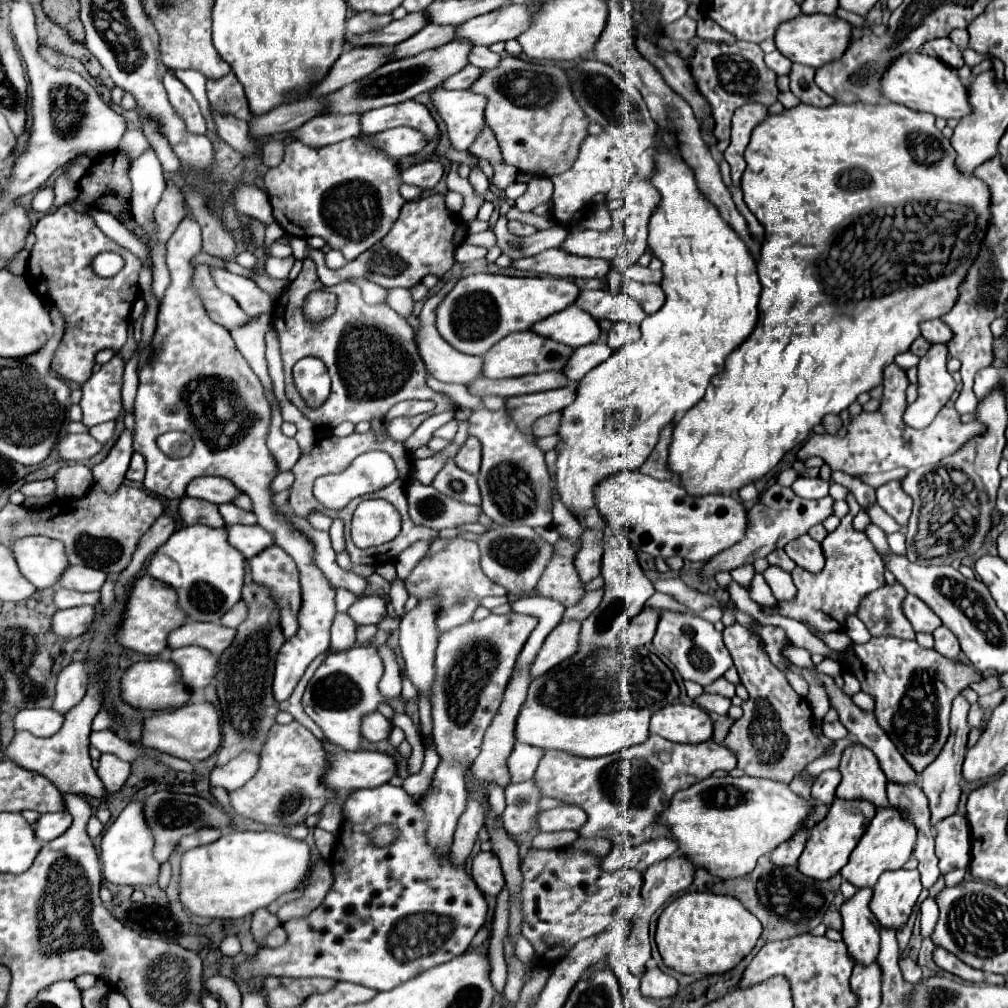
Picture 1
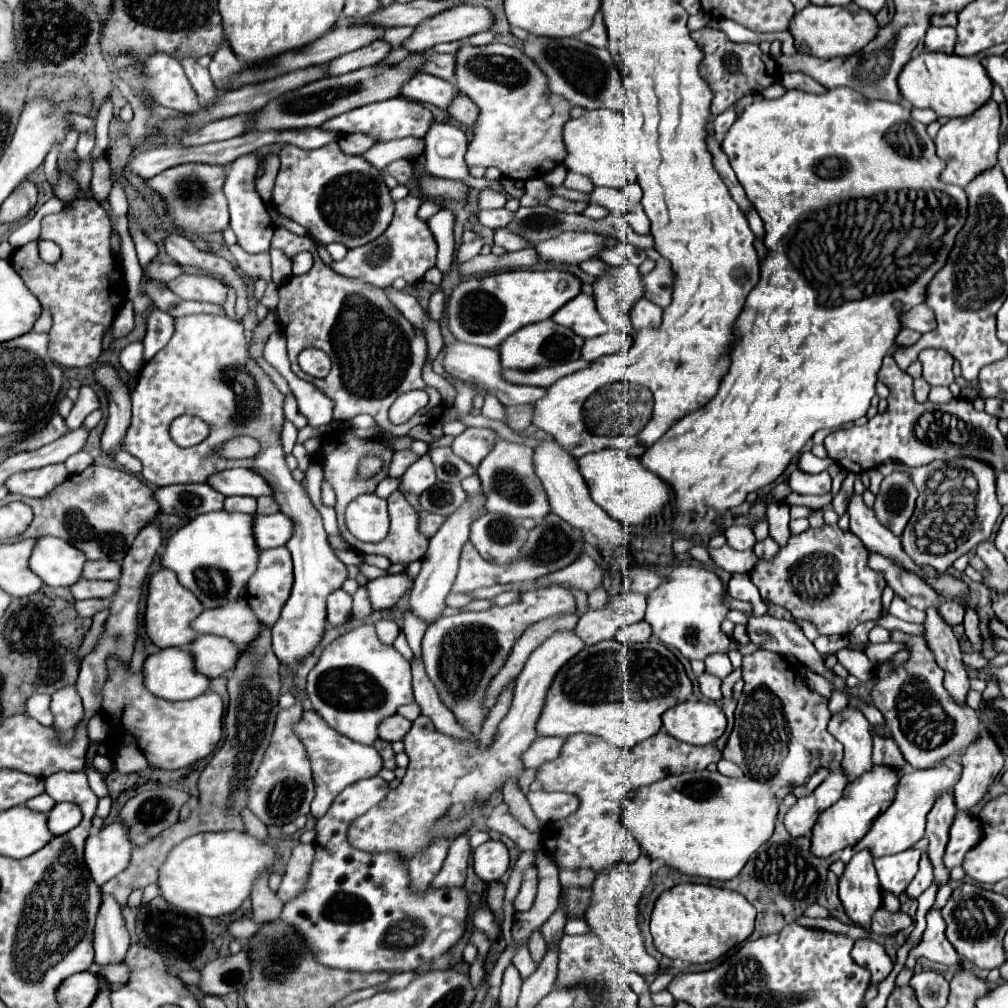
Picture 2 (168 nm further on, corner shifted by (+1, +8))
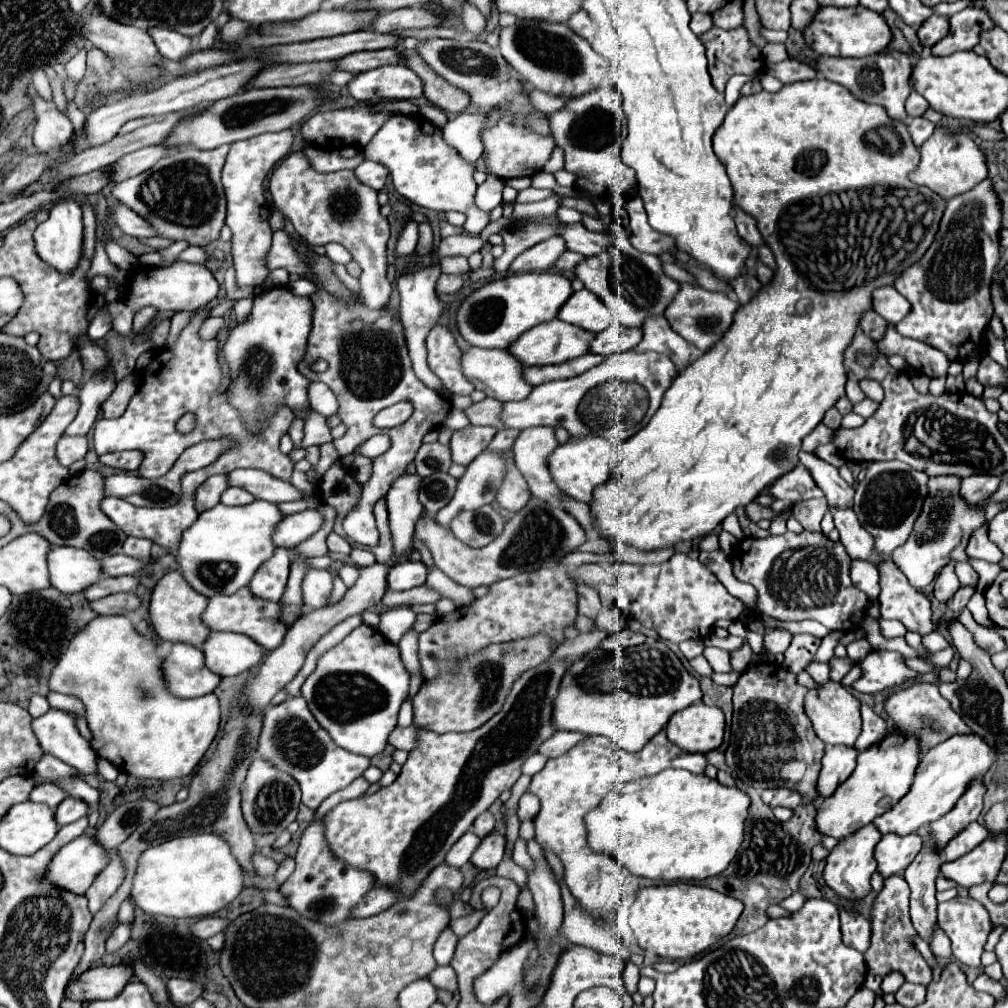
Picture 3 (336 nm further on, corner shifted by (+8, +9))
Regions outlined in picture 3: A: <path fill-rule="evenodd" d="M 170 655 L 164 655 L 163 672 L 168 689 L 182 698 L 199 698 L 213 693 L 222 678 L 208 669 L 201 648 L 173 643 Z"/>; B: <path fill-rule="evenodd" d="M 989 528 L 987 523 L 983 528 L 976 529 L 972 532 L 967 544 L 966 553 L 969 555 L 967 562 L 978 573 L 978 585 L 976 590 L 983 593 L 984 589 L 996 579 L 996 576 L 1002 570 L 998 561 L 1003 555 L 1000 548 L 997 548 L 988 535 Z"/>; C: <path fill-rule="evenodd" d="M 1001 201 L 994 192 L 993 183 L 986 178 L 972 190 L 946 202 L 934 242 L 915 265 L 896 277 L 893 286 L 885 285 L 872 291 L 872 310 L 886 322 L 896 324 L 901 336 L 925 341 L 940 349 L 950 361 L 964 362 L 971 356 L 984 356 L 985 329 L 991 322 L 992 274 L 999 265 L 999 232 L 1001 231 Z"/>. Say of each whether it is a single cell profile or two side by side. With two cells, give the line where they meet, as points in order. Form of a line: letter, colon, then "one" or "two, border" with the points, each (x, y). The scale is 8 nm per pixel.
A: one
B: two, border (969, 556), (983, 559), (997, 563)
C: two, border (893, 285), (910, 305), (907, 314), (896, 324)

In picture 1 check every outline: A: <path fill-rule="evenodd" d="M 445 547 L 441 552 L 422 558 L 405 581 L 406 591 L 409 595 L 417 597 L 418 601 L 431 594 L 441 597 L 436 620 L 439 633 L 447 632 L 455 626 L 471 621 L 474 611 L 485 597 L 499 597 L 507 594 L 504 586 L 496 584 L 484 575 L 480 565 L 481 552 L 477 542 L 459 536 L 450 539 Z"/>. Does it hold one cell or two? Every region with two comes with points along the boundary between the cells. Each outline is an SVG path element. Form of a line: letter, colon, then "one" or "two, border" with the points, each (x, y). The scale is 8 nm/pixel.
A: one

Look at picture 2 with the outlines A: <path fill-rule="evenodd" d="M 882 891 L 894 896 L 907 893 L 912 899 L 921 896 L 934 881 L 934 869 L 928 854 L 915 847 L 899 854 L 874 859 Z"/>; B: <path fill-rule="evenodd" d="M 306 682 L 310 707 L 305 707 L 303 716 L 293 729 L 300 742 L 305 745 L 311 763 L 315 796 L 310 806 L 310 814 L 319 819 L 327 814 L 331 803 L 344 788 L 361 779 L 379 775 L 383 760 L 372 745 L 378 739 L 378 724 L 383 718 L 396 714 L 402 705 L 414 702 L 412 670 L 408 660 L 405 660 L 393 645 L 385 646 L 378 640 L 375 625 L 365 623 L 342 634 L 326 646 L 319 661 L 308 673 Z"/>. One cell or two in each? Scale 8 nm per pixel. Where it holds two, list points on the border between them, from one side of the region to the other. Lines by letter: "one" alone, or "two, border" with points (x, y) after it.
A: two, border (922, 853), (918, 861), (917, 871), (906, 887), (906, 891)
B: two, border (309, 707), (333, 729), (354, 741), (372, 745)

